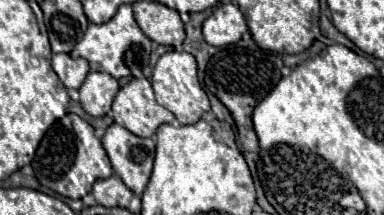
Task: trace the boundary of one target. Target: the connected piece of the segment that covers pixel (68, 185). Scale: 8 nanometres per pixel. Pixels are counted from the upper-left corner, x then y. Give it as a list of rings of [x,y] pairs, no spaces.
[[[66,113],[60,121],[56,121],[48,129],[32,161],[32,169],[34,169],[36,179],[44,187],[70,199],[82,199],[86,193],[92,191],[94,181],[108,179],[114,175],[110,159],[100,139],[94,135],[92,125],[74,113]]]

